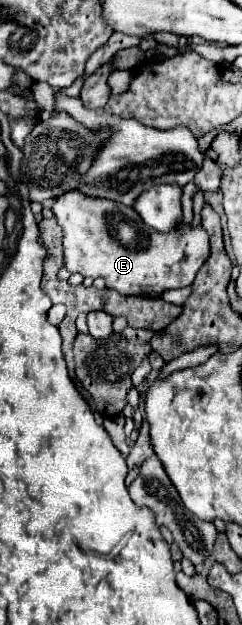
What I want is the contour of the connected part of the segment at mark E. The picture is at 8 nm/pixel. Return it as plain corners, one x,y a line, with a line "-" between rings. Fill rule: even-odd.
78,190
58,196
52,204
52,212
64,234
64,266
70,272
78,272
88,278
104,278
108,288
118,290
124,296
160,296
168,288
190,286
200,266
210,256
208,234
202,226
192,228
180,224
178,230
170,230
168,234
152,230
152,236
148,236
148,226
132,208
106,198
90,198
-
110,214
130,224
136,230
136,240
122,244
118,232
106,220

